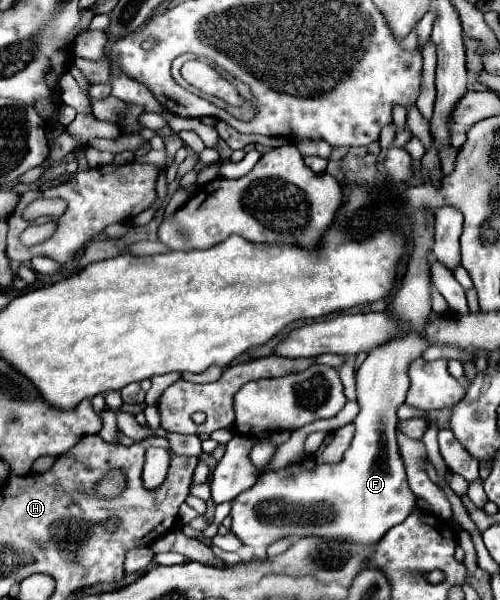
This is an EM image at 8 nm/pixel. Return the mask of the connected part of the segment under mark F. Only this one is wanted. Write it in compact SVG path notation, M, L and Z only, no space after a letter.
M421 209L421 217L413 221L413 241L415 241L415 251L411 253L409 267L405 271L405 277L395 293L395 297L389 303L389 311L393 315L399 315L399 319L407 319L407 325L411 327L407 335L401 335L399 339L391 339L391 343L385 343L383 347L375 347L363 361L363 365L357 371L357 401L361 405L361 411L355 419L355 437L351 447L347 449L343 461L339 465L317 465L315 471L303 471L301 463L277 469L277 471L263 471L257 477L257 483L243 491L239 497L233 501L231 517L233 517L233 527L231 531L249 547L253 547L255 557L263 559L267 547L287 535L319 535L325 539L347 539L363 545L373 545L377 543L385 531L389 531L393 525L399 525L415 507L415 495L411 493L407 485L407 475L405 475L405 465L399 453L397 437L395 437L395 425L397 425L397 407L405 401L407 387L409 387L409 375L407 367L411 361L421 357L421 353L429 347L425 337L421 335L429 313L431 313L431 281L429 281L429 265L427 265L427 255L429 247L433 243L433 227L431 223L427 225L427 217Z

